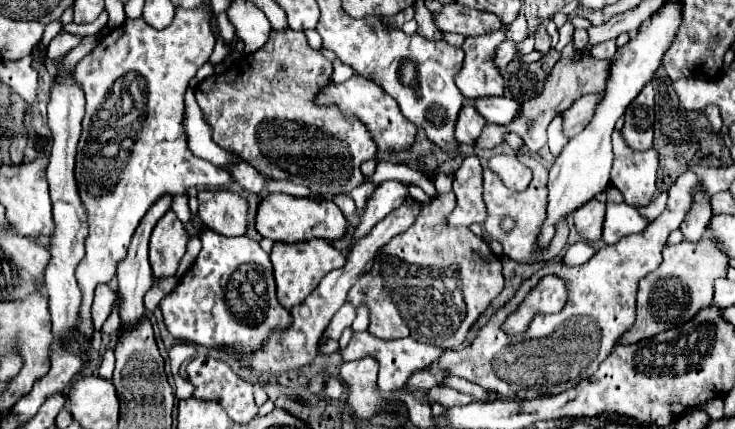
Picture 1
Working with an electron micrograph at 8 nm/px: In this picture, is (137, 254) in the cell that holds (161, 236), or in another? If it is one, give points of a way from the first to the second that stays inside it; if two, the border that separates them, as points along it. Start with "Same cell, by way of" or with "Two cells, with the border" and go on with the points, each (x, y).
Two cells, with the border (153, 285), (152, 269), (149, 263), (149, 241), (152, 230), (156, 227), (158, 220), (170, 209)

